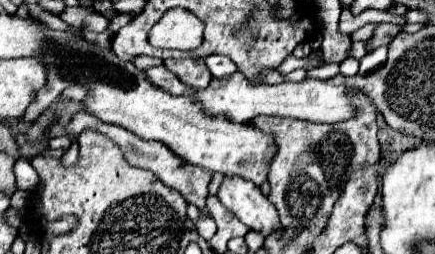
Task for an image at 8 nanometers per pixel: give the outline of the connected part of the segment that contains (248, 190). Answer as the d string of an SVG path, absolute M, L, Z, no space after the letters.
M224 177L218 199L252 231L268 237L282 231L282 223L276 207L260 193L260 189L242 177Z

